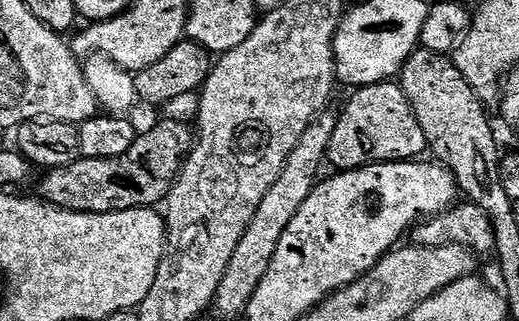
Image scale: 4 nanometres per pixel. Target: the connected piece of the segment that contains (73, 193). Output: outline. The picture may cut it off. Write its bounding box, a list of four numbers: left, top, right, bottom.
[38,119,194,213]

